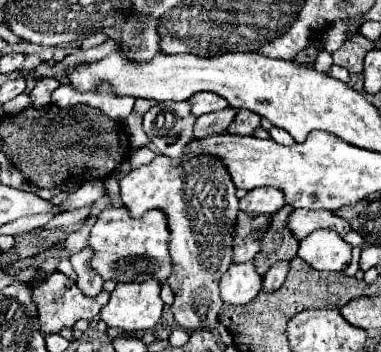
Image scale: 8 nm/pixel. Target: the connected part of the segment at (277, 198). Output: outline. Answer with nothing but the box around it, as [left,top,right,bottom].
[240,188,284,216]

